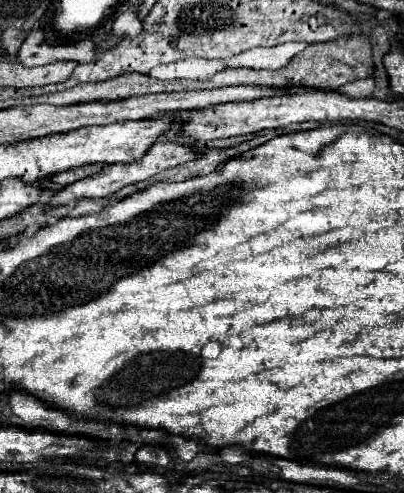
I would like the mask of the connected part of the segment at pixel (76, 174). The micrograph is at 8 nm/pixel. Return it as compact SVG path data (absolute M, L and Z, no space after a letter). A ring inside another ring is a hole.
M99 163L99 165L83 165L83 167L73 167L73 169L67 169L67 171L61 171L61 173L53 175L53 177L51 177L51 181L53 181L55 185L65 187L65 185L71 185L71 183L75 183L75 181L83 179L83 177L89 177L89 175L99 173L99 171L101 171L101 167L103 167L101 163Z

